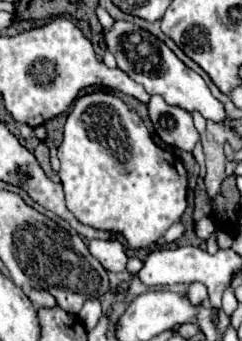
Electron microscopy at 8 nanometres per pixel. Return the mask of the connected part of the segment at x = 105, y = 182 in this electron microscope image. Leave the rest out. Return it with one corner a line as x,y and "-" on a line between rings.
91,93
75,101
65,123
63,143
59,145
59,161
67,209
83,225
123,235
129,249
147,249
155,245
165,231
181,219
187,207
187,171
181,159
157,147
141,117
113,93

